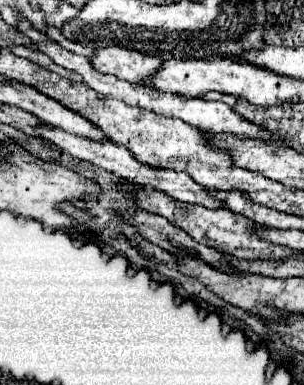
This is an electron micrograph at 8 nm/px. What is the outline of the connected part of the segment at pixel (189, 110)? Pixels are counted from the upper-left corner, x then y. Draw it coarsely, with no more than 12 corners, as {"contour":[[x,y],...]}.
{"contour":[[28,20],[16,26],[92,90],[174,116],[190,126],[248,138],[278,138],[222,102],[186,98],[98,74]]}

